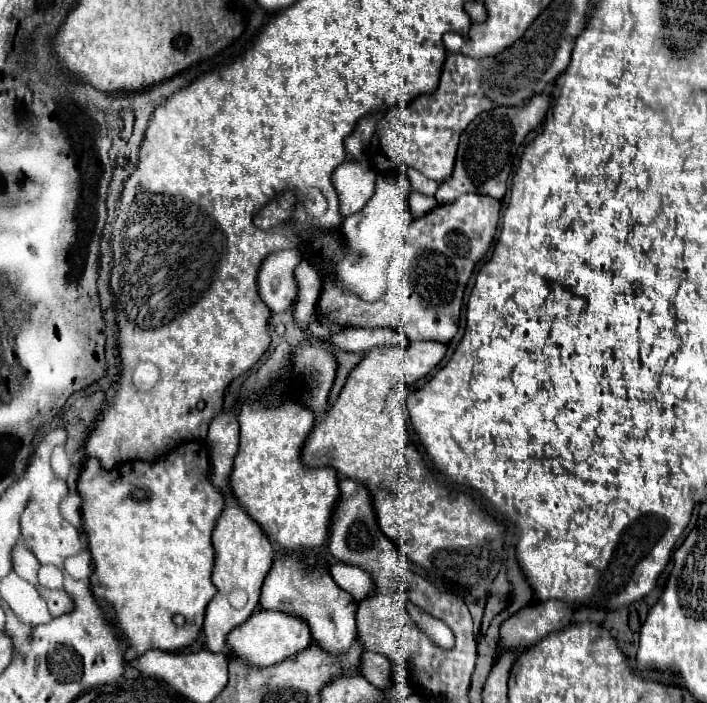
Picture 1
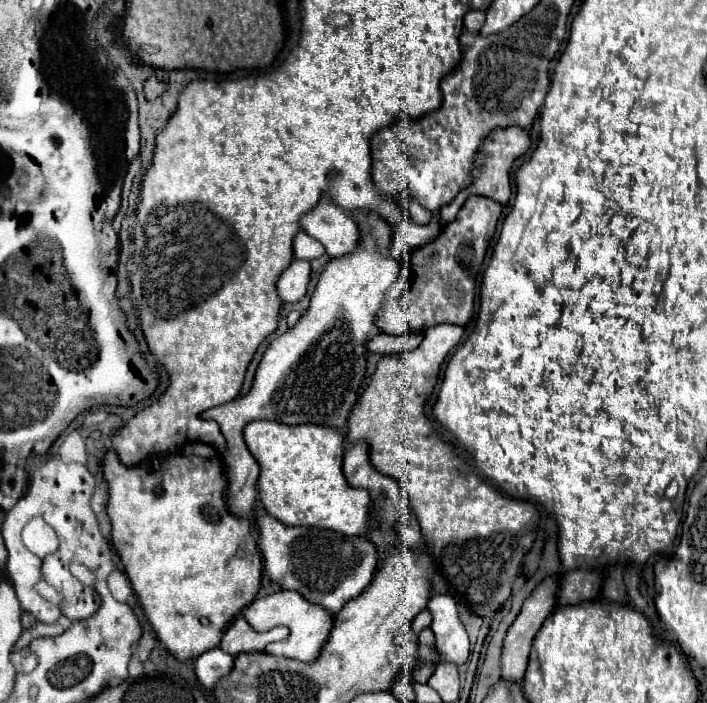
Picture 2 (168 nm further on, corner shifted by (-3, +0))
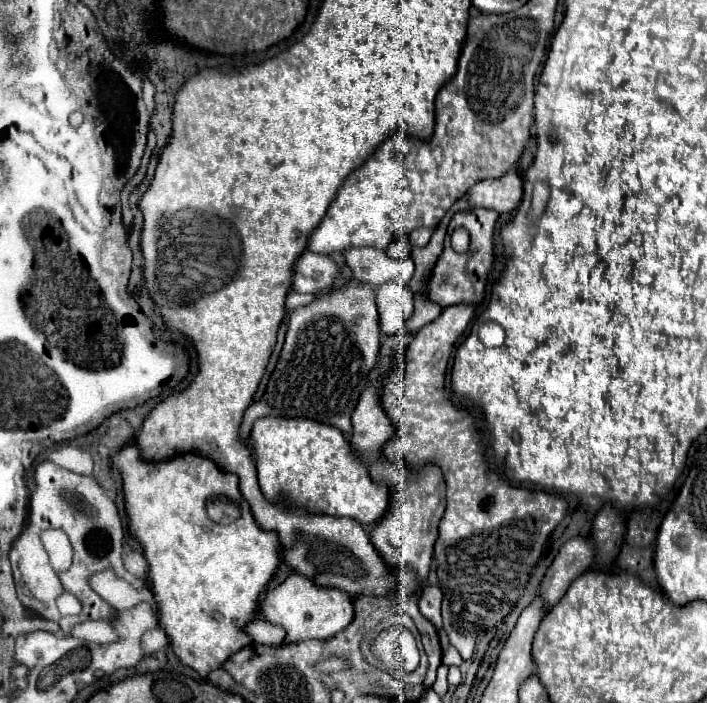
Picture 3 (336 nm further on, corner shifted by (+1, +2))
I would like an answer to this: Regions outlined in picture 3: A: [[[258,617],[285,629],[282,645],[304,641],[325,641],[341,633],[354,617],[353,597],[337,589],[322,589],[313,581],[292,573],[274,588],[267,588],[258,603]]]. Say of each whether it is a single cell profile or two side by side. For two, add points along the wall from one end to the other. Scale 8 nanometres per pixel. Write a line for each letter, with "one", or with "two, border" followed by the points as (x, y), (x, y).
A: one

